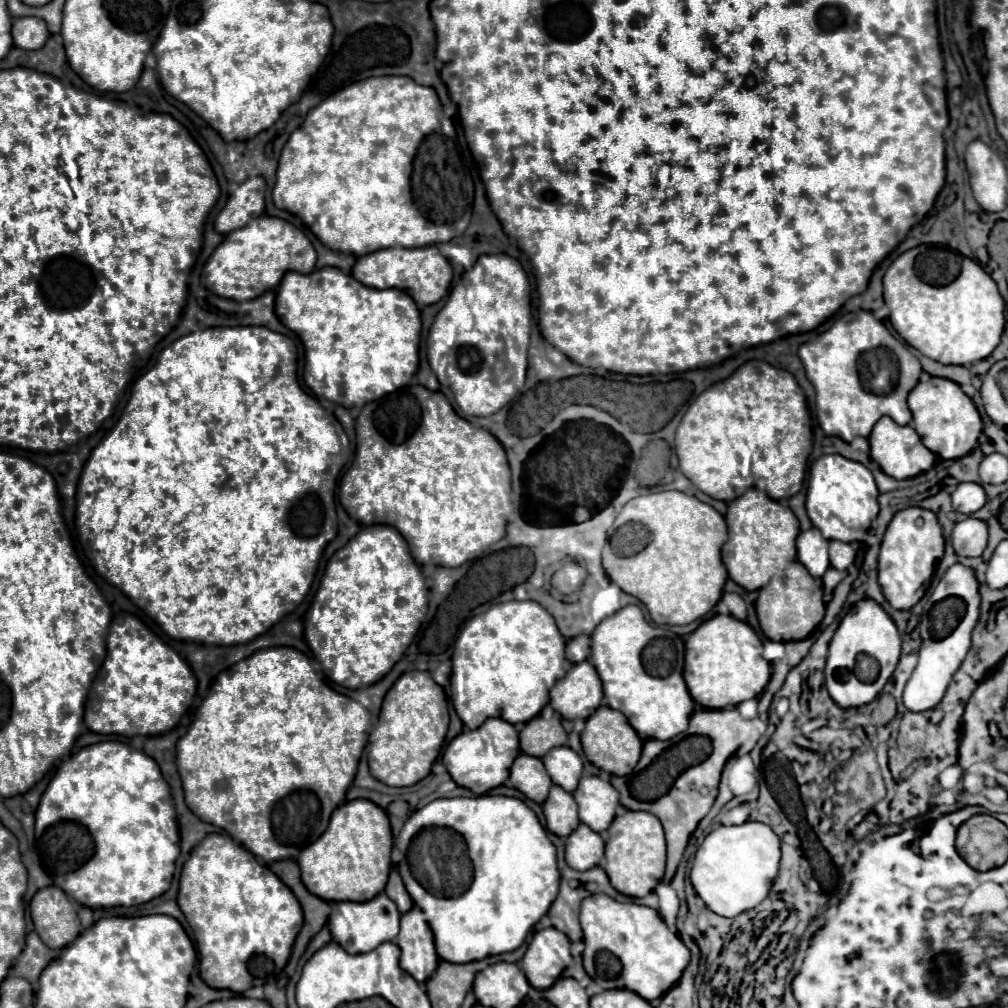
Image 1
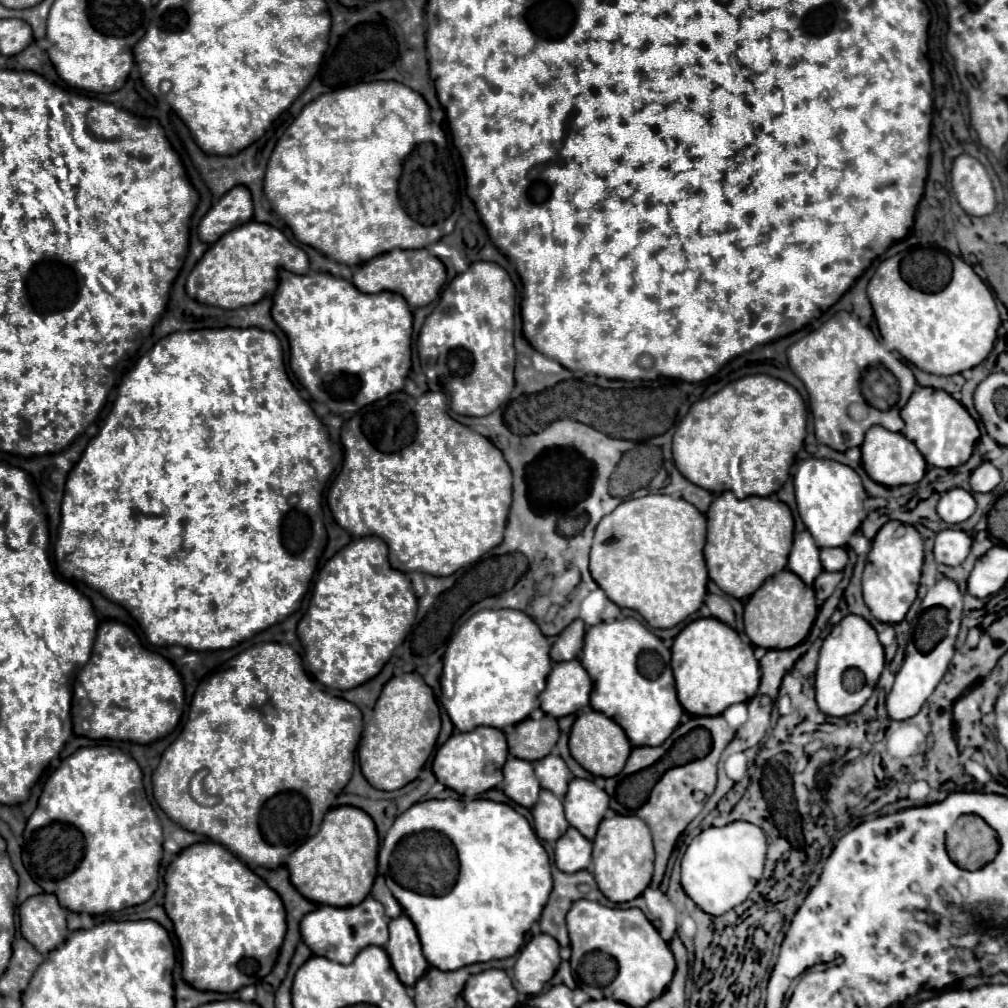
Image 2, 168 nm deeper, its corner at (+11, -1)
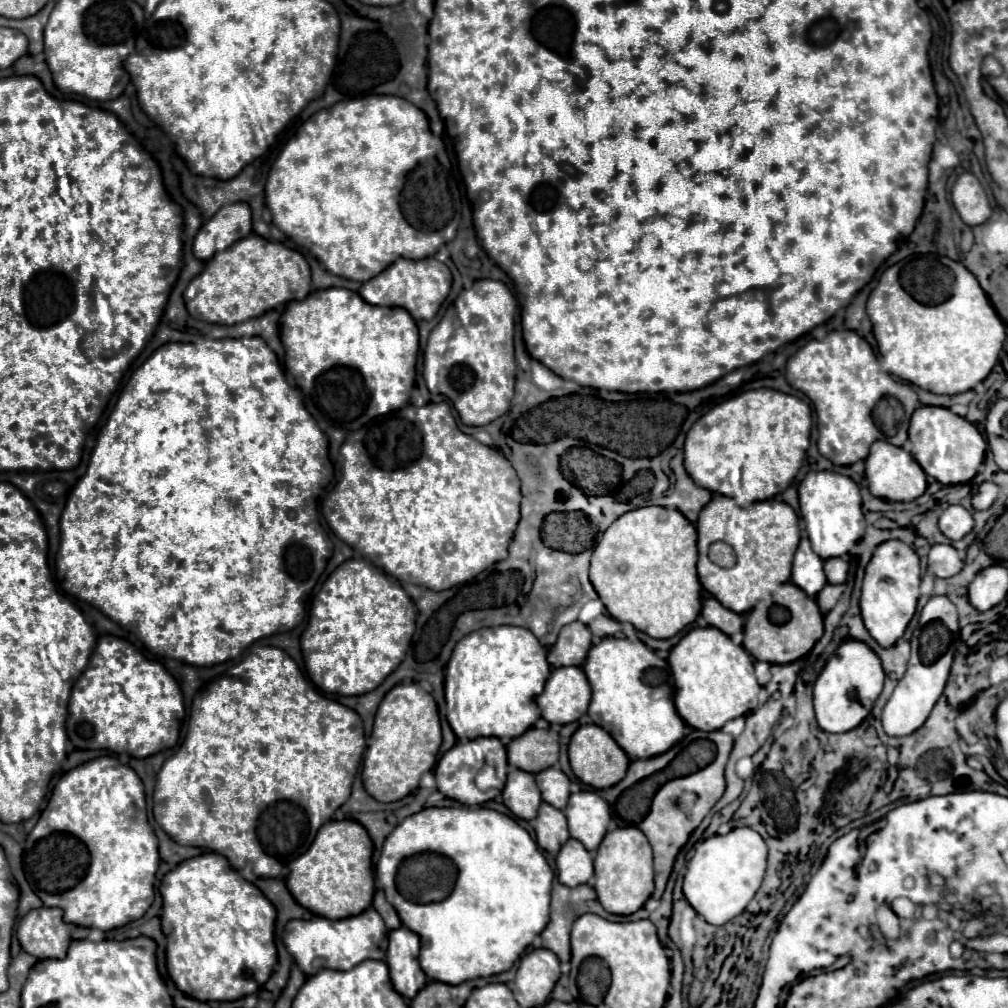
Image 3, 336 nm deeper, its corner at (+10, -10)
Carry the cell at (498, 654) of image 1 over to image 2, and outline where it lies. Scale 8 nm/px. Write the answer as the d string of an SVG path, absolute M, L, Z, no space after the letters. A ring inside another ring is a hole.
M481 610L471 616L451 636L443 656L441 674L441 704L445 706L451 722L459 732L469 732L477 726L505 728L509 724L519 724L529 718L533 708L537 708L537 696L545 688L547 674L551 670L549 640L541 634L539 626L519 610Z

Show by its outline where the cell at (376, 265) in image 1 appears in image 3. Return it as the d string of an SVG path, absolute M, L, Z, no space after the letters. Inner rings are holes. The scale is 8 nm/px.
M434 257L426 259L398 259L380 275L372 277L360 287L360 295L364 301L372 305L386 305L386 307L404 307L416 321L432 319L440 309L442 301L448 297L452 285L450 269Z

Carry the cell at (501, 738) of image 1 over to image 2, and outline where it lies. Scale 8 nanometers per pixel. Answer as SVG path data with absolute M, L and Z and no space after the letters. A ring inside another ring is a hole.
M477 726L471 732L455 732L437 752L433 758L433 772L437 776L437 780L441 784L445 784L447 788L455 790L461 796L467 798L475 798L477 794L483 794L485 790L495 788L503 776L501 770L493 772L493 774L485 774L483 768L485 764L493 762L497 766L503 766L507 760L507 742L505 742L505 734L497 728L489 728L489 726Z

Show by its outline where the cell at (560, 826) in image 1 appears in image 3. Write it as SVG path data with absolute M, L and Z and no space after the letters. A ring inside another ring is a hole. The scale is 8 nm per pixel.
M542 803L538 817L533 820L536 843L548 853L558 853L560 847L570 839L566 817L560 809L554 809L548 803Z

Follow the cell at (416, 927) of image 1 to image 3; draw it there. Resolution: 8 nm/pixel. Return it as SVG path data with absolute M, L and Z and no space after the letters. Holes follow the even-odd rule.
M406 927L389 932L386 963L390 967L390 979L394 989L408 999L416 997L416 993L426 985L426 975L418 965L420 947L420 937Z

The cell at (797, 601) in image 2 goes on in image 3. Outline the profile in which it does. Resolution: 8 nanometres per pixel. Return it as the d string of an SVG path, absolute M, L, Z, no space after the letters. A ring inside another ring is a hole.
M784 583L780 585L774 593L772 593L772 601L780 607L786 607L790 611L790 619L782 625L774 625L774 623L762 623L762 609L754 607L748 613L748 621L744 627L744 649L758 661L766 661L766 663L792 663L800 657L804 657L814 643L822 637L824 627L822 627L822 613L818 609L818 605L806 597L806 593L802 593L802 589L798 589L794 583Z

